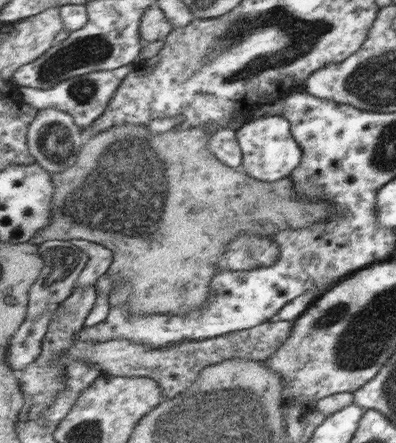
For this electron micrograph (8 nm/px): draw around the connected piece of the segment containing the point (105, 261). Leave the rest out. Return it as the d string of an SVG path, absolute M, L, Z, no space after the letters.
M73 238L73 240L68 241L73 242L75 246L79 246L79 248L87 251L90 256L89 266L87 266L87 269L83 272L80 280L76 282L75 289L97 284L97 280L99 280L101 276L105 276L109 268L111 268L115 253L105 245L91 242L90 240Z

